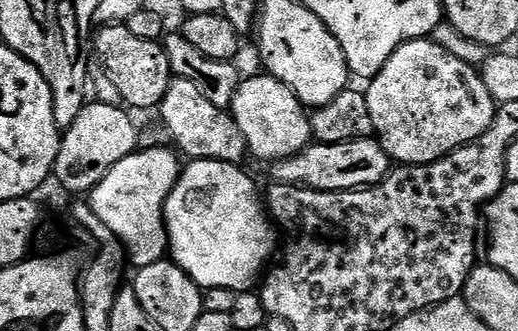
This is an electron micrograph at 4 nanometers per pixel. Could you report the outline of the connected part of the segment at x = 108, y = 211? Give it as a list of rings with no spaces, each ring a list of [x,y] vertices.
[[[159,146],[152,150],[143,149],[136,149],[135,153],[125,156],[125,160],[118,162],[89,192],[93,212],[97,212],[101,224],[119,238],[130,265],[132,262],[135,268],[162,262],[168,257],[163,209],[181,173],[181,158],[174,149],[162,150]]]

